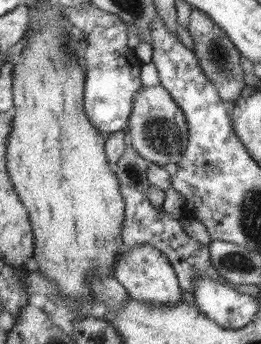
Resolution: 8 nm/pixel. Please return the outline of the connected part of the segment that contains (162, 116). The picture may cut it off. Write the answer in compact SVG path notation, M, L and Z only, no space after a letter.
M163 86L141 87L135 97L130 118L128 144L147 161L158 165L178 163L184 156L188 144L188 125L183 110L176 104L172 95Z

